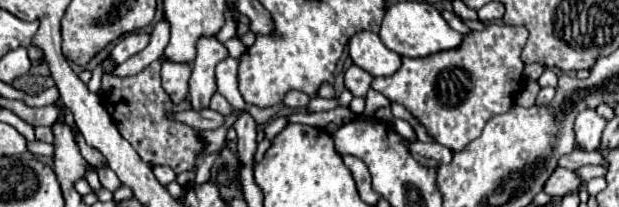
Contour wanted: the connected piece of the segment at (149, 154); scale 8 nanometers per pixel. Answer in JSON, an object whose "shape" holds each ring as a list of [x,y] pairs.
{"shape":[[[105,59],[101,65],[103,65],[103,81],[99,91],[101,103],[107,109],[119,133],[123,135],[123,139],[127,139],[133,145],[133,149],[139,153],[139,157],[145,163],[167,165],[175,173],[195,171],[197,155],[205,149],[207,143],[197,129],[169,117],[171,113],[191,109],[191,103],[189,99],[185,99],[183,103],[173,103],[171,97],[163,91],[161,75],[159,75],[161,61],[151,63],[151,67],[145,67],[139,75],[131,75],[131,77],[113,75],[117,63],[111,63],[111,59]]]}

